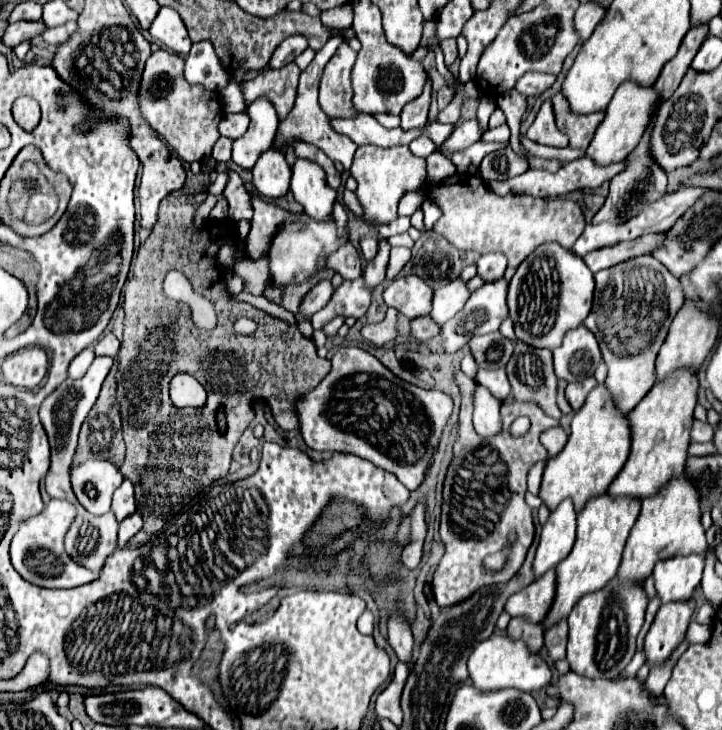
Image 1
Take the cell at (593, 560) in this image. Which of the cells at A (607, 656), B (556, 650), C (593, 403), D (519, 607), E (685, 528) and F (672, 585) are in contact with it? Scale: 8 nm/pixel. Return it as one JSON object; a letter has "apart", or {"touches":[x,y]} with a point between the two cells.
{"A":{"touches":[589,593]},"B":{"touches":[555,623]},"C":{"touches":[589,498]},"D":{"touches":[554,594]},"E":{"touches":[628,536]},"F":"apart"}

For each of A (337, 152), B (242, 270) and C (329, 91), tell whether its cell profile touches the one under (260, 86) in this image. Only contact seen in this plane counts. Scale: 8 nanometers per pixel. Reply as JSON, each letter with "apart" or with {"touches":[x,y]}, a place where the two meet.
{"A":{"touches":[295,96]},"B":"apart","C":"apart"}

